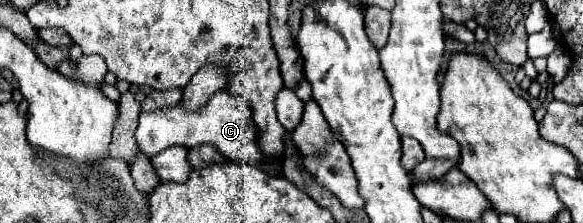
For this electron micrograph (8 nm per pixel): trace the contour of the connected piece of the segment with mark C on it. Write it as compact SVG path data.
M221 90L207 102L207 106L203 106L199 110L171 106L171 108L161 108L155 112L141 112L135 140L137 140L137 148L147 158L153 158L155 154L163 152L165 148L171 148L171 146L195 148L195 146L211 144L227 160L241 160L241 162L259 166L263 160L263 154L261 154L259 146L255 144L255 134L257 134L257 128L253 122L249 102L245 102L241 96Z

